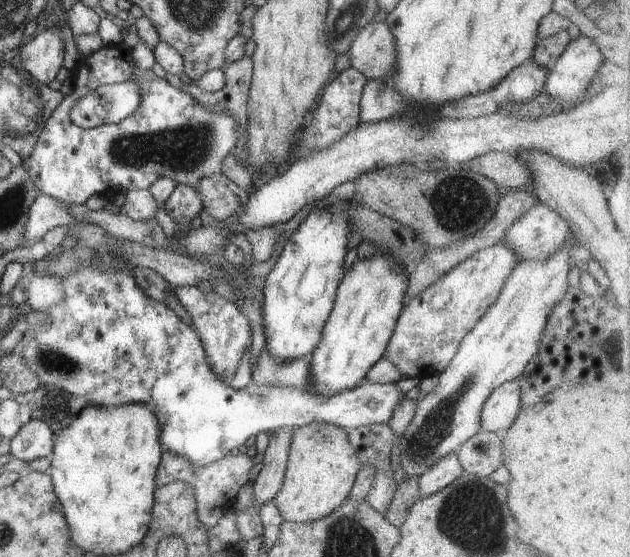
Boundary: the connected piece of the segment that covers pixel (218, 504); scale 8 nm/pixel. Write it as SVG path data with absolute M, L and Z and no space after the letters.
M163 451L155 478L155 487L162 488L171 482L180 482L190 485L195 490L196 510L199 524L209 529L216 526L224 514L233 510L233 502L237 499L240 489L249 482L249 471L254 466L248 455L228 455L206 465L194 468L189 462L174 453Z

